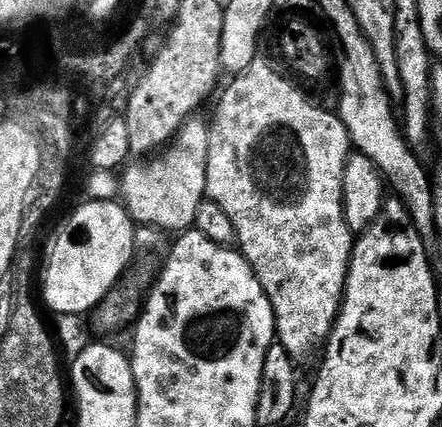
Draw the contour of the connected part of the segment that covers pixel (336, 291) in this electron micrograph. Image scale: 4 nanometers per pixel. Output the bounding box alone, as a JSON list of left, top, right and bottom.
[207,58,353,361]

